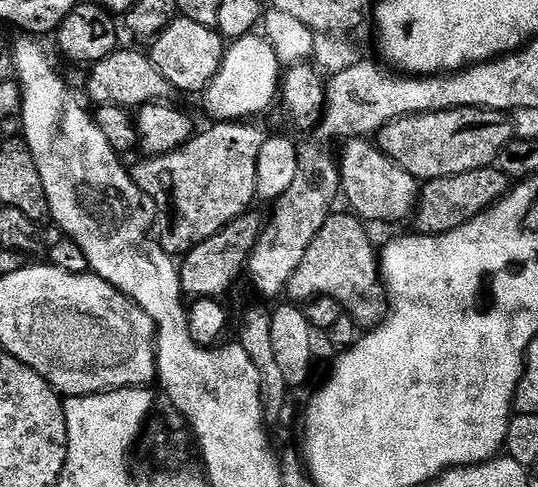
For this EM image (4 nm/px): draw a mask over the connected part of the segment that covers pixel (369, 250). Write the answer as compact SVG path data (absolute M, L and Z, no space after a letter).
M333 214L322 226L322 230L310 242L306 258L294 270L286 289L286 296L292 302L307 302L313 296L329 296L338 302L341 309L361 329L371 330L386 315L386 289L380 274L378 248L368 237L365 221L355 214L339 216Z

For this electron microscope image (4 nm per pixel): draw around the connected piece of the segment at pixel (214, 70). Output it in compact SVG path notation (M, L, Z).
M177 15L176 20L150 44L150 55L154 66L158 66L162 78L172 84L177 93L203 93L218 74L223 62L226 41L215 28L207 28L190 18Z

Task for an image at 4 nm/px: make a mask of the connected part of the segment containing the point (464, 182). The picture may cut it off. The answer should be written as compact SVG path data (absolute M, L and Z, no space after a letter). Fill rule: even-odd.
M489 166L482 170L466 170L466 174L454 174L446 178L434 178L420 189L420 201L416 203L414 221L415 231L426 236L441 236L458 226L466 226L480 212L494 207L510 191L510 181L499 168Z

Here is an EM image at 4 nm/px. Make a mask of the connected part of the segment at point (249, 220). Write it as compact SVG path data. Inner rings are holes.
M249 210L234 222L230 222L218 234L206 238L198 246L194 246L179 261L180 291L185 297L197 301L224 298L224 295L236 284L236 279L245 271L250 254L260 237L262 216L256 210Z

